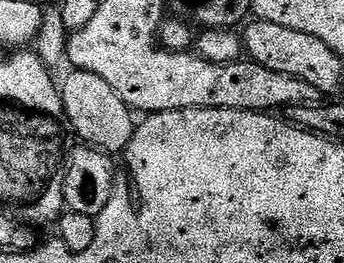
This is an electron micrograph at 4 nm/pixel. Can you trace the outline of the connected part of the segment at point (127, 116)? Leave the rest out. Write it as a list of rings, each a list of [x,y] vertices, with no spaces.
[[[72,70],[65,76],[64,82],[59,87],[60,99],[64,105],[64,111],[68,117],[68,126],[74,133],[80,137],[81,143],[87,144],[95,149],[107,152],[109,155],[116,156],[116,153],[127,151],[130,140],[134,133],[134,111],[124,103],[122,96],[118,96],[114,92],[114,88],[110,88],[110,84],[106,84],[106,80],[102,80],[102,76],[94,76],[94,72],[86,72],[85,70]]]

